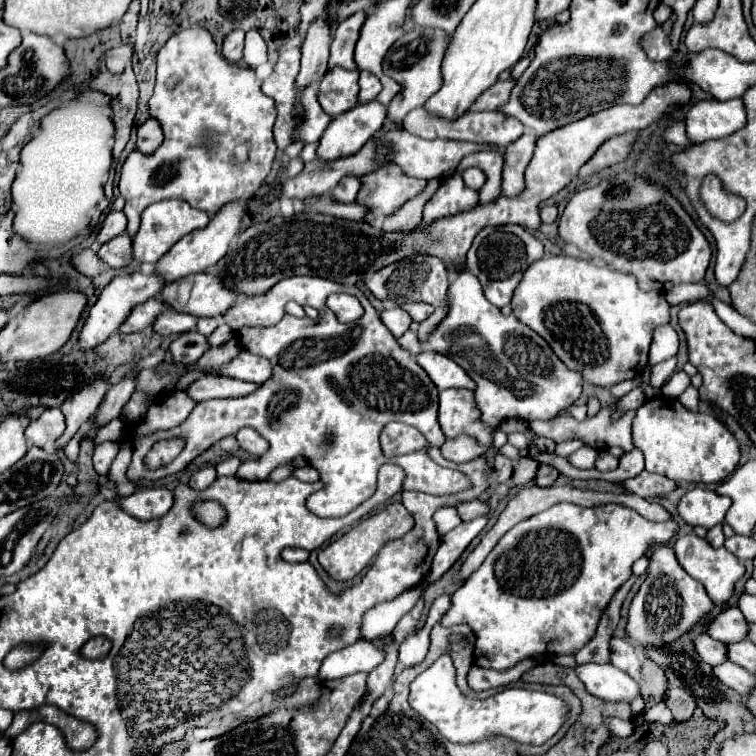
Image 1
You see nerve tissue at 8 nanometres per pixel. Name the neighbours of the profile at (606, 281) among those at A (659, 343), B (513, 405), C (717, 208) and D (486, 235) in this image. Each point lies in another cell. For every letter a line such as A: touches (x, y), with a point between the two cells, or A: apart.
A: touches (652, 339)
B: touches (549, 345)
C: apart
D: touches (522, 277)

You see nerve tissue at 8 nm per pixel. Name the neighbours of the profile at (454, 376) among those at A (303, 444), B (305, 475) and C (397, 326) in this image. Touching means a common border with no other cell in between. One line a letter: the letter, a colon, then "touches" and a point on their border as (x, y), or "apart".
A: touches (426, 373)
B: apart
C: apart

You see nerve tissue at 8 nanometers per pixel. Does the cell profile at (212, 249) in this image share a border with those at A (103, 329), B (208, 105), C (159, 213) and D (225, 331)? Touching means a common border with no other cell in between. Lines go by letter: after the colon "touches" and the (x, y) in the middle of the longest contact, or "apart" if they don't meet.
A: touches (158, 274)
B: touches (227, 202)
C: touches (180, 239)
D: apart

